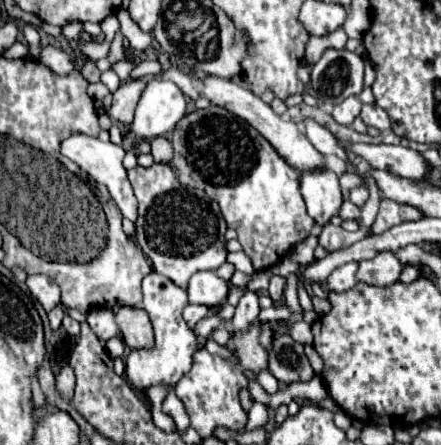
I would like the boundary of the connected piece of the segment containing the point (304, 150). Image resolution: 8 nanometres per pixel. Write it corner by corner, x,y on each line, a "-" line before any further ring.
206,75
202,79
202,95
206,99
210,99
214,105
224,107
230,113
234,113
234,115
242,117
244,121
248,121
262,137
266,137
272,143
272,147
280,153
280,157
284,157
294,169
298,169
298,171
310,171
310,169
316,169
316,167
324,167
326,165
324,163
324,157
314,149
314,145
306,137
300,135
300,131
298,131
298,127
296,127
294,121
290,121
288,117
282,117
282,115
274,113
268,103
264,103
258,95
254,95
244,85
234,83
230,79

